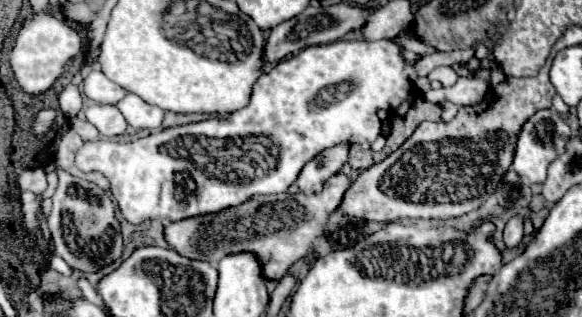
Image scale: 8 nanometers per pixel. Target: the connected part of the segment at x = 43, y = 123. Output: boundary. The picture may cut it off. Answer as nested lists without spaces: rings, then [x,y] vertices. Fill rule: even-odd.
[[[43,109],[43,111],[39,111],[37,117],[35,117],[35,123],[33,123],[33,131],[35,131],[37,135],[47,133],[49,127],[51,127],[51,123],[53,123],[53,119],[55,119],[55,111],[53,111],[53,109]]]

